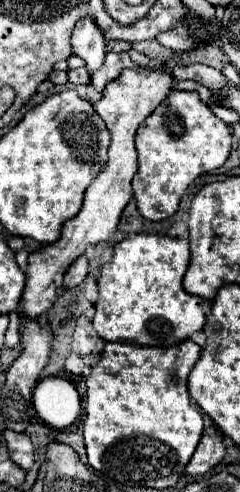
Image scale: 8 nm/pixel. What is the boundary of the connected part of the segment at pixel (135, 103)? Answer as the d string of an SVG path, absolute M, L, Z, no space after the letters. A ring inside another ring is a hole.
M137 68L137 70L125 70L119 80L111 82L103 90L103 98L93 104L95 112L103 118L107 130L111 132L111 146L109 146L109 158L103 168L103 172L91 182L91 186L85 192L83 208L77 216L67 220L61 228L61 236L57 242L29 254L29 266L27 266L27 286L23 290L19 312L25 320L37 320L41 314L45 314L57 300L59 290L63 288L63 276L67 268L73 264L73 260L83 254L89 246L97 242L109 240L119 224L121 212L129 204L133 190L131 180L137 172L137 150L135 150L135 134L145 124L145 118L167 98L171 92L171 76L161 70L149 70L149 68Z

